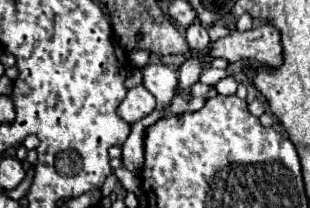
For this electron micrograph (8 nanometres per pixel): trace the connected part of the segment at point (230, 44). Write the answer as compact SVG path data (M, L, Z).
M270 23L258 25L246 33L240 33L238 29L234 29L226 37L212 41L208 55L212 59L222 57L228 63L234 63L240 59L254 59L270 67L280 67L282 63L280 33Z

